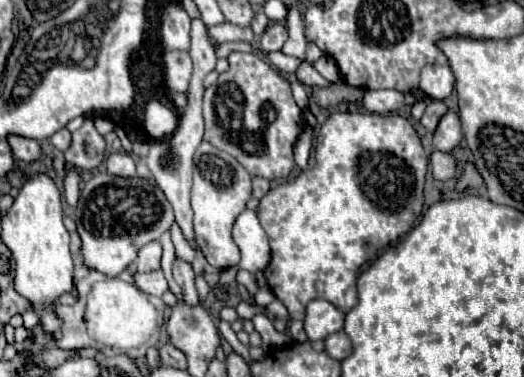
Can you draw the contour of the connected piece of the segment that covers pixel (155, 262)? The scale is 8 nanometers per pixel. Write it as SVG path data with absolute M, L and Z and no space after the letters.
M158 240L148 242L140 252L138 258L132 262L132 270L136 272L154 272L160 268L160 256L162 256L162 246Z

